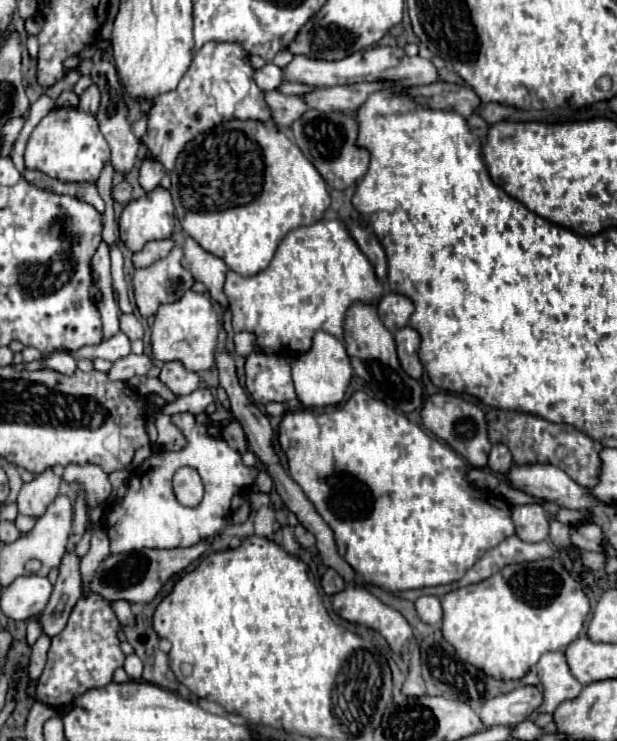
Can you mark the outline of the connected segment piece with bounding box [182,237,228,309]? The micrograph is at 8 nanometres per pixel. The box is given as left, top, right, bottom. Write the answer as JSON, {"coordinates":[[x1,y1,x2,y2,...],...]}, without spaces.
{"coordinates":[[186,237,184,241,184,259,182,265,194,275,196,281,202,281,206,285,206,289,210,291,212,299,216,299,222,309,228,307,226,295,222,293,222,285,224,285,224,277,226,277,226,263,218,257,214,257,212,253,204,251,192,237]]}

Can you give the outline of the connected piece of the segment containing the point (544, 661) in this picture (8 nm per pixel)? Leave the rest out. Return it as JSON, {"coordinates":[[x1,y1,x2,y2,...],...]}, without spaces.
{"coordinates":[[544,653,536,663,536,671,544,695,544,703,538,713,554,713,558,703,574,699,582,691,582,683,578,683,578,679,570,673,564,653]]}

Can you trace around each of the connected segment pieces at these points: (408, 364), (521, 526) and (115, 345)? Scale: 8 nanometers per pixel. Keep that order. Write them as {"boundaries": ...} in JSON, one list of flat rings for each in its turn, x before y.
{"boundaries":[[[406,325,394,333,394,339,396,339,398,359,402,363,402,369,406,369,406,373,410,373,410,377,420,379,424,373,424,367,418,359,418,349,420,349,418,331,412,329,410,325]],[[516,505,512,507,512,517,516,525,516,535,522,541,544,541,548,539,548,515,542,505]],[[118,331,108,341,102,341,98,345,92,345,92,347,86,347,86,349,78,349,78,353,70,353,70,355,74,359,102,357,102,359,108,359,108,361,116,361,116,359,125,357,128,353,131,353,131,341,126,337,126,333]]]}

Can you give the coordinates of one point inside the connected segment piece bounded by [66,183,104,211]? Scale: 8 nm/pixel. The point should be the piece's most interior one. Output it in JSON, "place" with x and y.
{"place":[87,192]}

